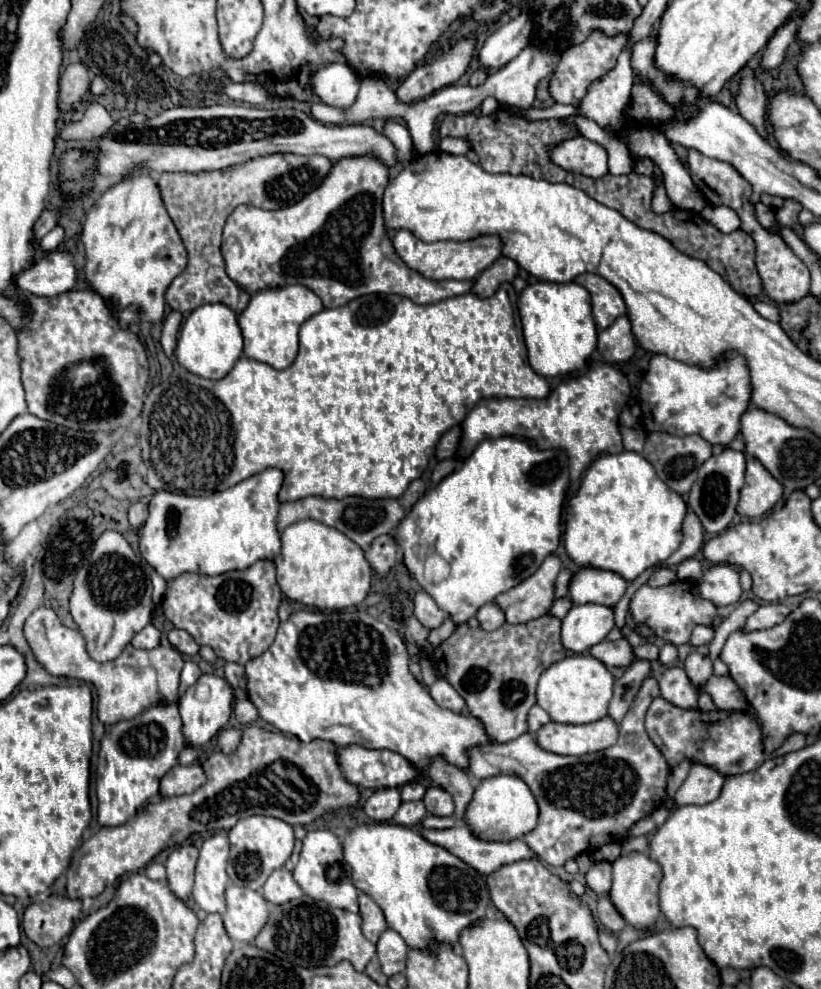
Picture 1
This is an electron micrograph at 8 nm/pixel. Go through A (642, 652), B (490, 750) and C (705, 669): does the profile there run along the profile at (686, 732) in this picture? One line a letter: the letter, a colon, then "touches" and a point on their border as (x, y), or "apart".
A: apart
B: touches (651, 739)
C: apart

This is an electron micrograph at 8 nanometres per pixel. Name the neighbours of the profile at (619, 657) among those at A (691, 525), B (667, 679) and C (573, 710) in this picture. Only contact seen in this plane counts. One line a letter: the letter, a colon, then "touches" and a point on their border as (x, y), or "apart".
A: apart
B: apart
C: touches (598, 659)

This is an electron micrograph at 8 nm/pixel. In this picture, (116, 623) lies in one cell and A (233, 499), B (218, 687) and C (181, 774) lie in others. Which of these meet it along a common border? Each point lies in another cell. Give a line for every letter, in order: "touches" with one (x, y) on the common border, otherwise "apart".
A: touches (145, 561)
B: apart
C: apart

